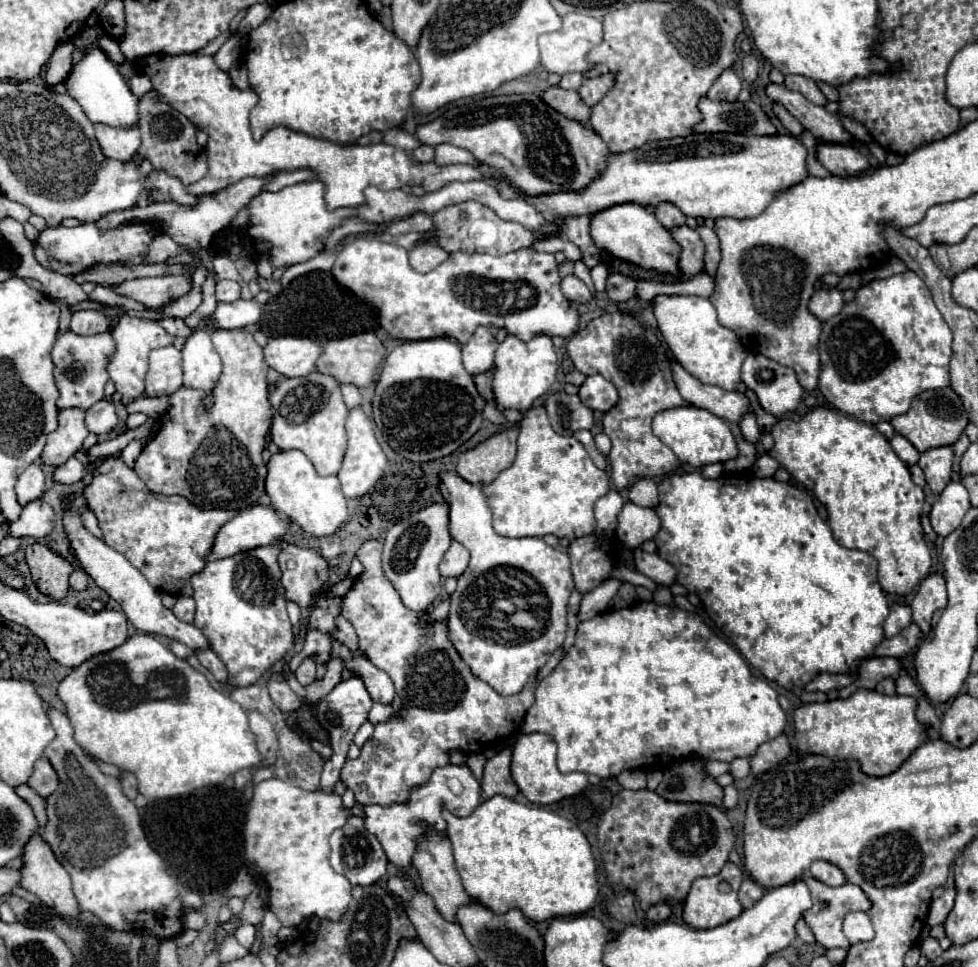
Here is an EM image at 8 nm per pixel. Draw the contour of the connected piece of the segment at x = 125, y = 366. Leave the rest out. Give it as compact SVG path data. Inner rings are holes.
M127 315L121 317L119 323L113 327L113 337L117 343L117 353L113 355L113 359L109 363L109 375L111 375L111 381L115 383L117 391L121 393L121 401L127 405L143 393L149 353L157 347L165 347L165 345L173 343L173 337L157 321L137 319L137 317L127 317Z

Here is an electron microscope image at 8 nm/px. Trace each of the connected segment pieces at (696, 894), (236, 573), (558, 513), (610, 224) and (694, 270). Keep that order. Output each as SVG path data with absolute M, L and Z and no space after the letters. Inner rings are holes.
M725 863L723 871L719 875L695 879L693 885L691 885L691 889L689 889L689 895L685 899L685 905L683 905L683 921L687 925L695 927L695 929L713 929L717 925L723 925L727 921L739 917L741 911L743 911L743 907L741 907L741 903L737 899L737 891L741 887L741 881L743 881L743 871L741 871L741 867L737 867L733 863ZM721 879L725 879L725 881L731 883L731 891L729 893L721 893L717 889L717 885L719 885Z
M281 541L219 561L207 561L205 569L191 577L193 599L197 603L195 625L209 637L211 649L227 665L229 683L235 687L253 685L293 647L293 631L277 563L279 549L285 545Z
M533 407L519 423L521 433L517 439L517 459L505 471L501 471L491 483L483 485L483 495L493 513L493 529L505 537L543 537L553 533L555 537L583 537L593 533L595 517L593 507L599 497L609 491L609 477L595 467L585 447L575 437L565 437L553 431L545 407Z
M619 203L593 213L589 233L599 249L609 251L617 259L645 269L677 273L677 265L673 265L673 241L669 241L669 233L665 233L661 223L651 213L645 213L645 209L637 203Z
M681 225L681 227L673 227L669 233L671 233L673 241L681 247L681 255L677 261L679 271L687 279L703 273L705 271L705 261L703 261L705 245L703 245L701 237L697 235L697 231L687 225Z

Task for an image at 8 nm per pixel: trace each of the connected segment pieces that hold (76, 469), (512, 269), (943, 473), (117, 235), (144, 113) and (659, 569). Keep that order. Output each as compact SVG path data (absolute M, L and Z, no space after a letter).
M75 457L67 459L53 471L53 481L57 483L79 483L81 477L83 477L83 463L77 461Z
M359 237L343 247L337 255L333 277L353 291L359 299L371 303L379 313L379 325L395 339L433 339L433 337L451 337L459 343L467 343L479 325L505 327L509 333L517 333L523 341L529 341L533 333L549 333L551 337L559 335L563 339L571 337L579 329L579 315L565 299L559 289L559 271L557 261L551 253L535 253L529 249L519 249L501 257L483 255L483 253L451 253L445 263L429 273L417 273L409 267L407 249L385 243L379 239Z
M937 447L921 453L919 467L925 471L927 485L933 493L941 493L945 485L951 481L953 471L953 449L951 447Z
M83 223L79 227L47 227L41 231L39 239L35 241L35 257L37 261L47 267L53 269L57 273L63 275L77 275L83 273L85 269L89 269L95 263L129 263L129 265L137 265L143 263L143 257L147 253L147 247L151 243L151 239L155 237L155 231L159 231L161 225L153 223L153 227L149 225L121 225L115 227L111 231L99 231L95 223Z
M155 89L145 93L139 99L139 129L141 129L141 147L139 155L143 159L149 159L155 169L165 169L167 173L173 173L175 177L181 177L181 181L195 183L203 179L209 171L205 149L199 147L195 133L197 127L191 119L177 113L169 103L163 103Z
M641 549L635 551L635 565L637 571L653 579L657 585L671 587L677 579L677 571L673 565L669 565L665 559L661 559L657 553L645 553Z

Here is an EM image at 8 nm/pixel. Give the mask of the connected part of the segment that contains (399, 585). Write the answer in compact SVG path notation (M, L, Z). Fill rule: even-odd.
M435 503L419 513L411 515L407 521L395 523L385 537L383 547L383 573L399 593L403 605L415 613L425 613L441 595L441 573L439 561L451 545L449 535L449 505Z

